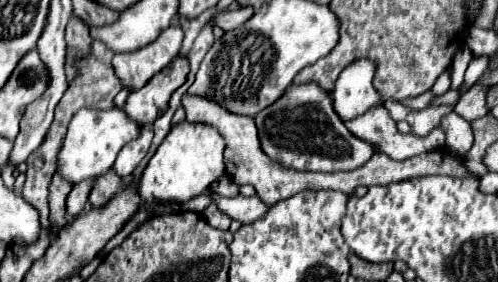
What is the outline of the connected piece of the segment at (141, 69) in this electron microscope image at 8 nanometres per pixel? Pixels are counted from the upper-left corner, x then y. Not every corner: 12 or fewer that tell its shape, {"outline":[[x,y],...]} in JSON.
{"outline":[[171,25],[151,45],[117,53],[121,83],[141,89],[179,53],[183,29]]}

